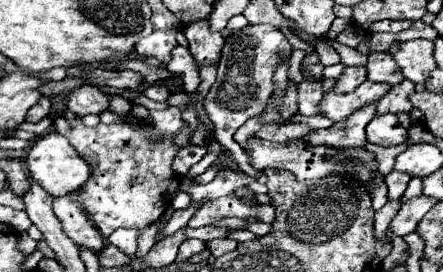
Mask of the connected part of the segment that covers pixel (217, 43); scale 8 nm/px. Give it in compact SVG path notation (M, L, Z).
M207 19L193 21L193 25L187 25L185 35L189 41L189 51L199 67L219 63L221 49L223 49L223 35L211 33Z

